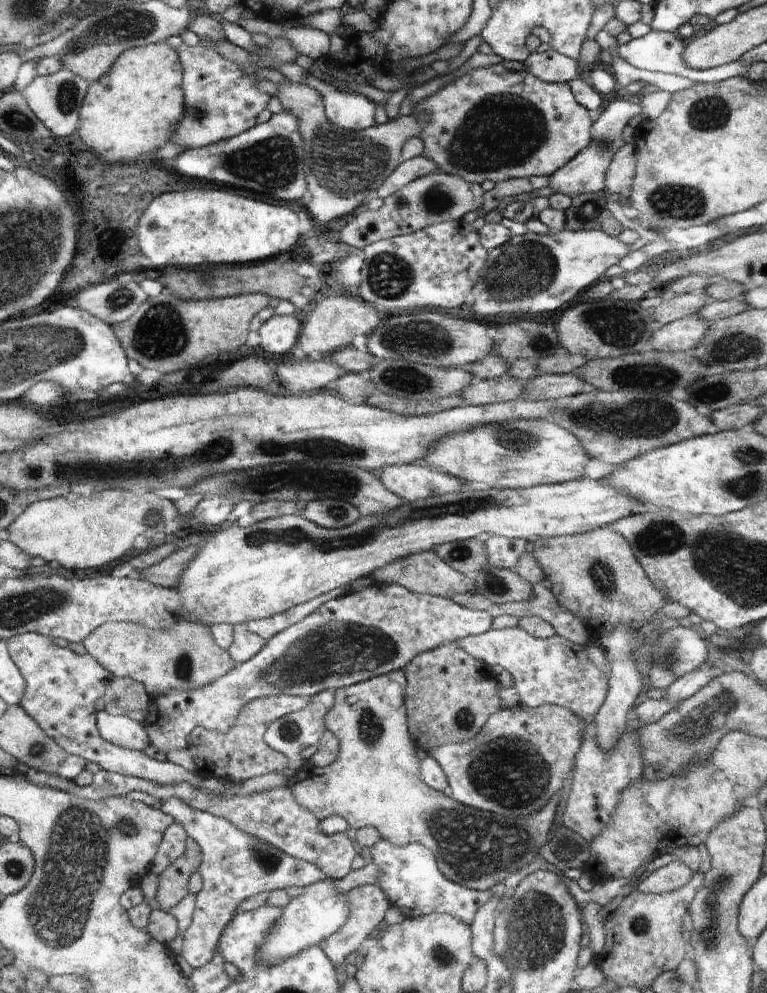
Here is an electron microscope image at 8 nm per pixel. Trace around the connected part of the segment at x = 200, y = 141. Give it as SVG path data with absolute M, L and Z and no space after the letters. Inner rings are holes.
M200 42L198 46L190 48L190 50L181 50L178 48L176 52L180 56L182 62L182 72L184 72L184 80L182 80L182 88L184 91L184 122L176 128L178 138L173 138L178 144L186 146L188 149L196 147L204 148L214 143L228 140L236 137L237 134L244 133L245 130L252 129L256 125L256 117L262 110L267 108L267 104L271 96L263 93L256 88L256 82L260 82L254 78L246 76L238 66L224 58L217 51L215 45Z

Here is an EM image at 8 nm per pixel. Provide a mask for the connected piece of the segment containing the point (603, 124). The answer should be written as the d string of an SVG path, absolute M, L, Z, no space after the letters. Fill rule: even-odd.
M630 101L611 102L608 107L597 114L592 126L591 143L582 149L572 161L558 169L550 178L552 188L558 190L563 195L576 196L585 195L587 193L605 192L605 176L613 159L614 153L625 143L622 136L624 126L635 118L637 115L642 117L643 106L641 104L630 104Z

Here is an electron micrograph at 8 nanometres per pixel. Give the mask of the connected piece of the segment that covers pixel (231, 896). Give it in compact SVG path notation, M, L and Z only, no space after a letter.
M130 791L124 797L142 801L173 815L176 822L181 823L190 838L200 846L201 864L197 871L202 877L203 885L198 894L195 894L192 922L184 933L180 954L193 969L205 967L216 956L218 940L245 898L264 891L287 889L288 886L307 887L329 878L314 863L291 857L270 843L238 830L238 827L225 818L194 810L185 802L177 799L162 802L140 791Z

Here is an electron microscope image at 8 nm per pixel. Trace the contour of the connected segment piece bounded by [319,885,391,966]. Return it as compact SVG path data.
M362 885L349 890L345 896L350 906L348 920L336 933L319 944L321 949L329 955L329 959L334 966L342 964L349 954L352 954L358 947L363 946L364 940L369 935L379 932L379 926L382 924L382 920L384 920L384 914L391 906L389 898L378 885Z

